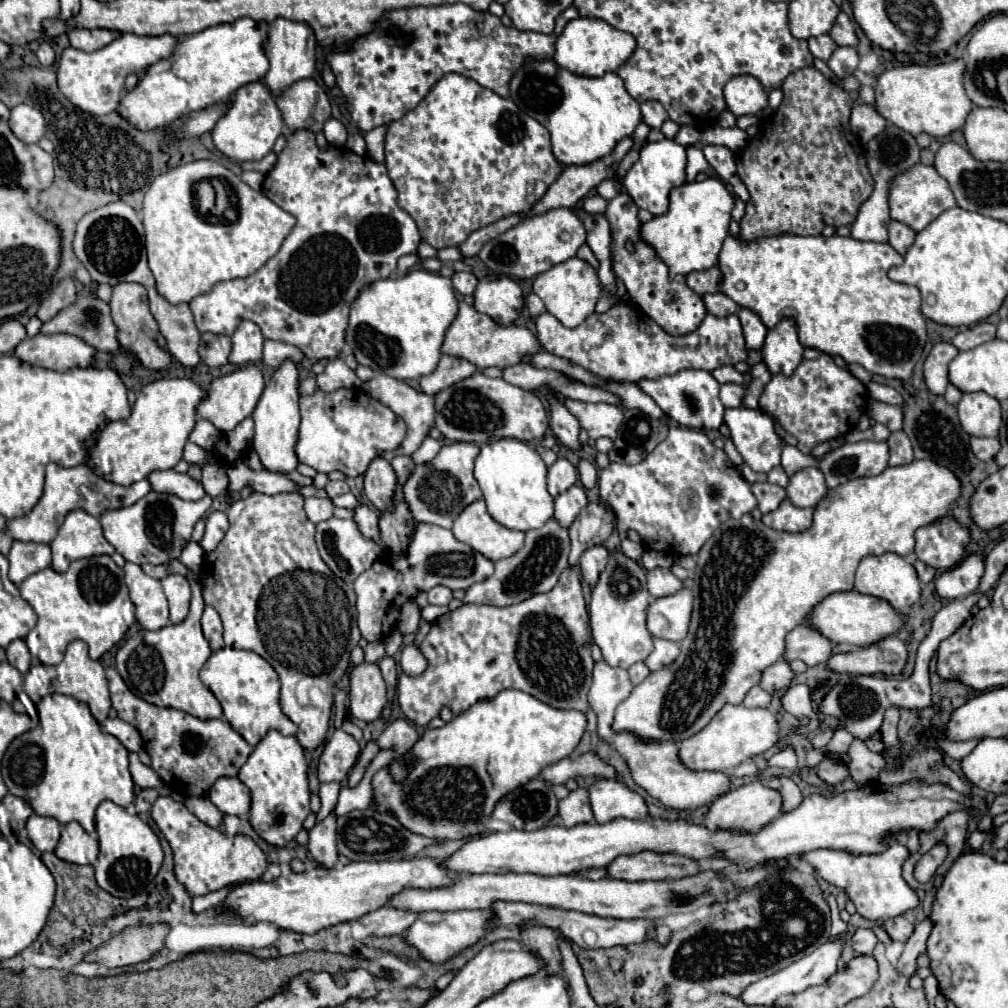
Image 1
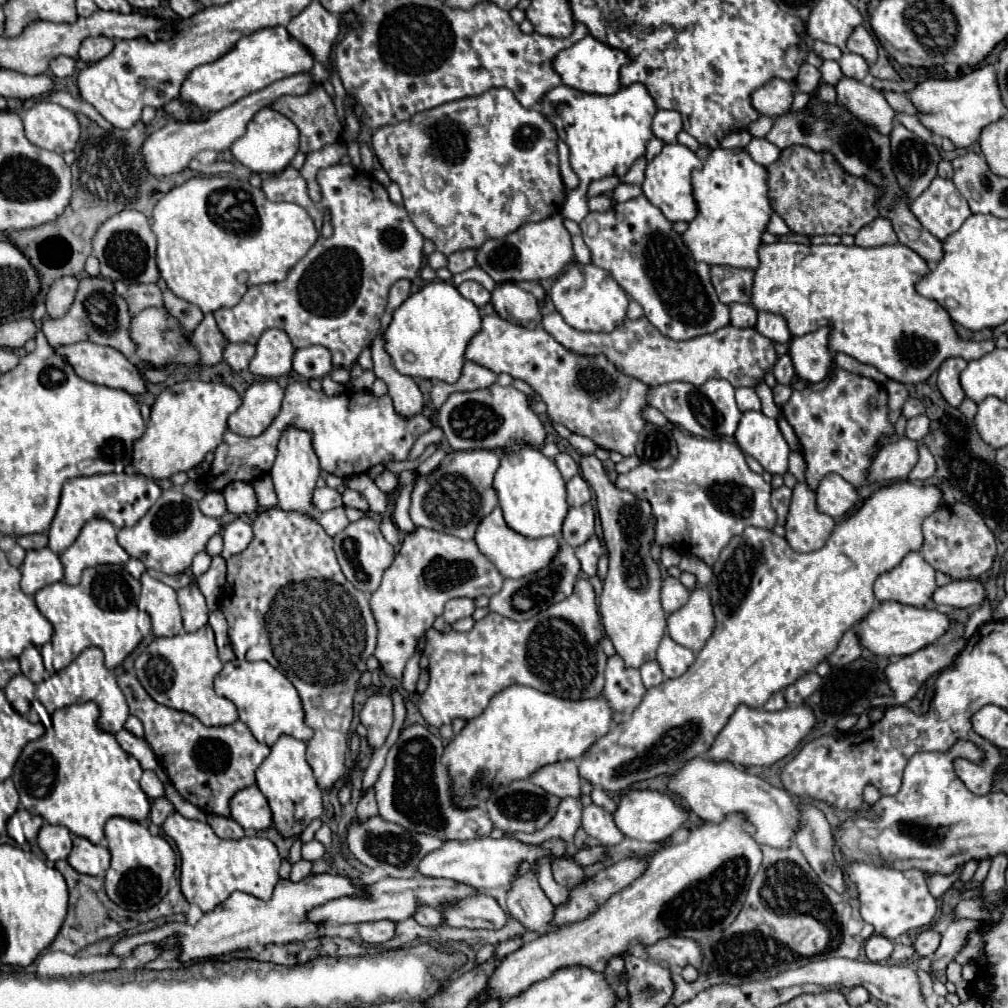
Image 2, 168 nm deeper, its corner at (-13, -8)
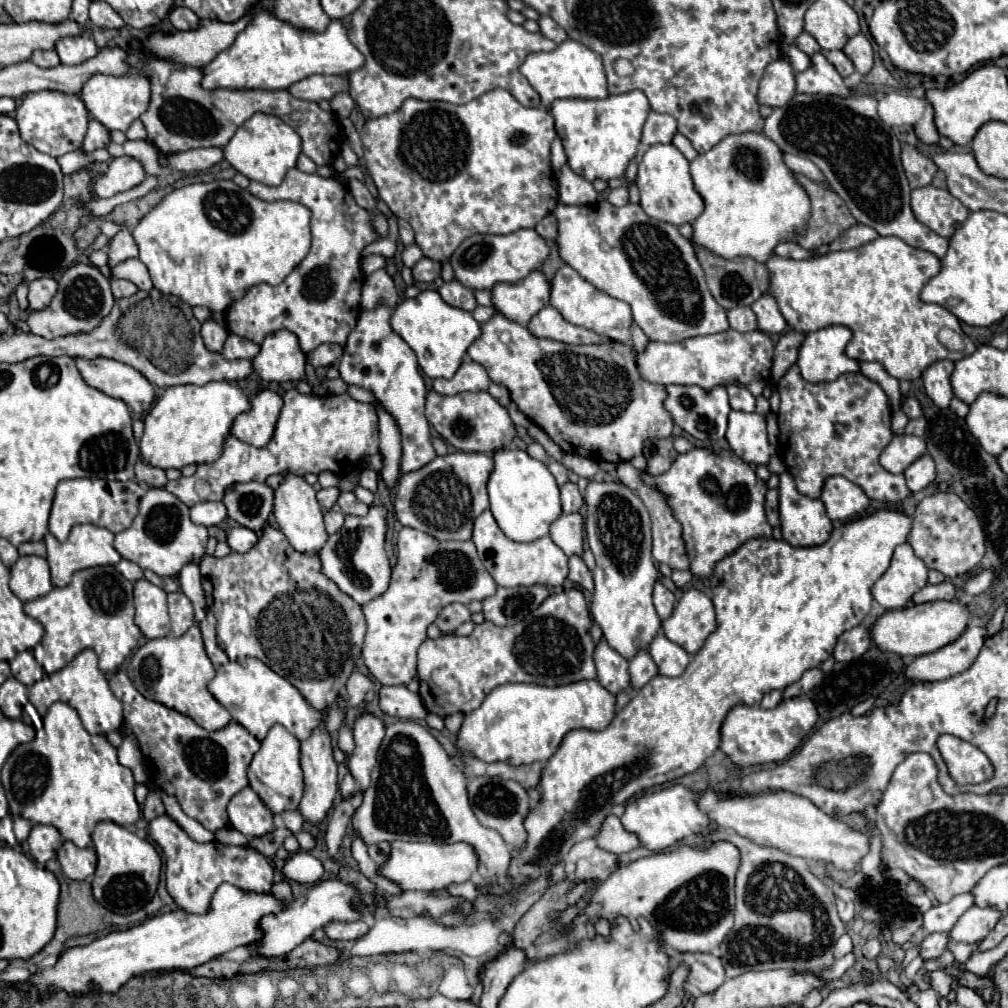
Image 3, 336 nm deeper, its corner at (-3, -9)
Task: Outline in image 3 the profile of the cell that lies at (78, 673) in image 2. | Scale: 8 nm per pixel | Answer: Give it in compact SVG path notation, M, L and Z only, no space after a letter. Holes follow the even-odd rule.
M82 650L64 670L50 674L48 678L42 678L40 682L34 682L28 688L28 698L34 706L28 702L23 710L31 718L36 730L43 727L41 716L46 714L48 706L58 701L70 704L80 714L82 726L90 734L108 734L112 730L118 730L122 724L122 704L120 700L116 700L116 696L112 694L108 686L106 676L100 672L98 656L94 654L94 650Z

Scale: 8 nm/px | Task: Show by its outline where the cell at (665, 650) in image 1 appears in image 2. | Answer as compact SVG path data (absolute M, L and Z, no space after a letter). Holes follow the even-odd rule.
M664 635L660 647L658 647L658 655L656 661L660 663L664 675L668 679L680 677L686 673L686 669L694 663L694 653L682 645L678 645L672 637Z

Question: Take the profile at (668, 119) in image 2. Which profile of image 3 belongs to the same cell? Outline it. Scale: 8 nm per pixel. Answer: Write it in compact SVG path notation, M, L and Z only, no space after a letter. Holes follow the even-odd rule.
M650 112L642 130L642 144L668 144L672 142L672 136L676 132L676 120L670 114Z

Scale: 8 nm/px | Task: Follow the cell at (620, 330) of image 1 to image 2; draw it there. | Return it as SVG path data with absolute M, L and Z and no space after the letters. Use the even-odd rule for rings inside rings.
M554 311L544 315L542 327L566 349L582 355L602 353L616 367L622 367L626 375L634 375L650 387L672 381L684 381L698 387L708 379L726 379L734 387L756 387L764 381L766 373L772 371L778 359L774 343L768 337L760 335L756 329L738 329L734 325L720 327L710 335L700 335L688 341L672 341L664 337L646 317L638 321L626 319L622 327L616 327L610 333L588 333L570 327L564 317Z

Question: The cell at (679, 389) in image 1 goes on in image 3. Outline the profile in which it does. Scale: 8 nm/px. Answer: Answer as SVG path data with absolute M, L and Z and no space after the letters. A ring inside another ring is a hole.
M670 384L666 386L666 400L664 408L670 412L672 420L690 436L694 436L700 442L718 442L724 438L726 424L728 424L728 414L730 414L730 404L728 404L728 394L724 386L716 386L712 390L704 390L700 386L676 386Z

